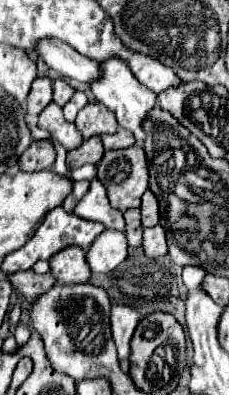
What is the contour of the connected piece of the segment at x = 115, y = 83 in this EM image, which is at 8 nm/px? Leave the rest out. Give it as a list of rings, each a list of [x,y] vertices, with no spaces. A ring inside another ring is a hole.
[[[112,56],[108,60],[102,60],[100,62],[100,78],[90,82],[90,90],[98,102],[102,102],[108,110],[112,110],[116,114],[116,120],[122,128],[134,132],[138,142],[144,140],[144,132],[142,132],[140,124],[142,124],[144,116],[148,114],[148,110],[152,110],[152,106],[156,104],[156,94],[150,92],[144,84],[140,84],[136,80],[136,76],[132,74],[126,60],[120,60],[120,56]]]

